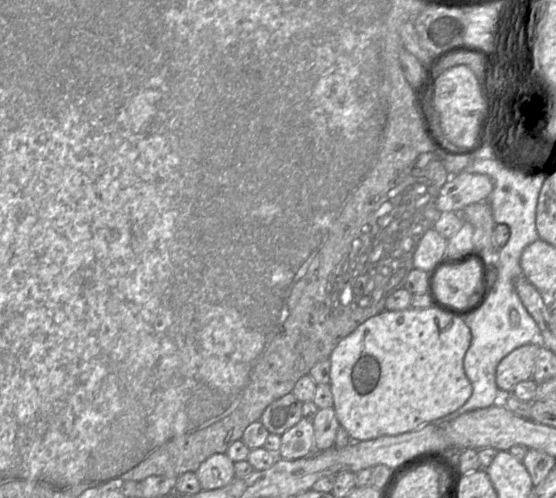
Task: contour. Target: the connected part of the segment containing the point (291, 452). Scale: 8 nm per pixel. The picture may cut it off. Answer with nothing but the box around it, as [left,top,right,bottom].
[278,417,319,460]

